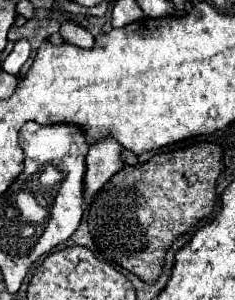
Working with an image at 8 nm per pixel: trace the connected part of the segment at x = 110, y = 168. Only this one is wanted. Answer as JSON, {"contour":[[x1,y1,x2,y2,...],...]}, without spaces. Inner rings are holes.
{"contour":[[111,137,105,141,97,141,89,147,87,171,83,179,87,195,95,195,117,171,121,171,121,151,121,145,117,145]]}

